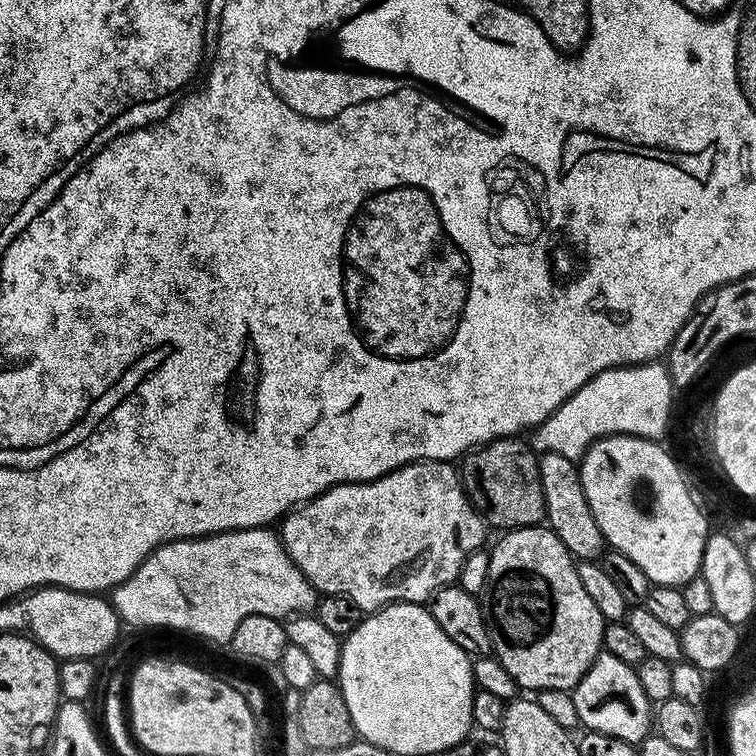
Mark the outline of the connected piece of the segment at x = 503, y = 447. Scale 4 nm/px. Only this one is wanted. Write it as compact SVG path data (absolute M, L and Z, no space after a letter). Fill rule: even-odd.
M505 438L492 440L467 453L464 465L459 465L460 484L468 493L468 502L484 517L485 525L492 524L499 530L511 530L513 528L534 528L545 519L544 495L542 494L542 482L540 481L540 468L537 455L527 443L520 438Z

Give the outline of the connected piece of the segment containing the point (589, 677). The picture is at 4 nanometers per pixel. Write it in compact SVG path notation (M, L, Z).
M601 651L596 657L590 670L581 678L580 683L571 689L570 699L575 715L580 715L580 720L585 724L585 729L601 732L614 738L622 738L627 744L639 745L650 735L654 728L654 704L643 692L642 684L637 676L637 669L626 662L618 662L614 654Z

